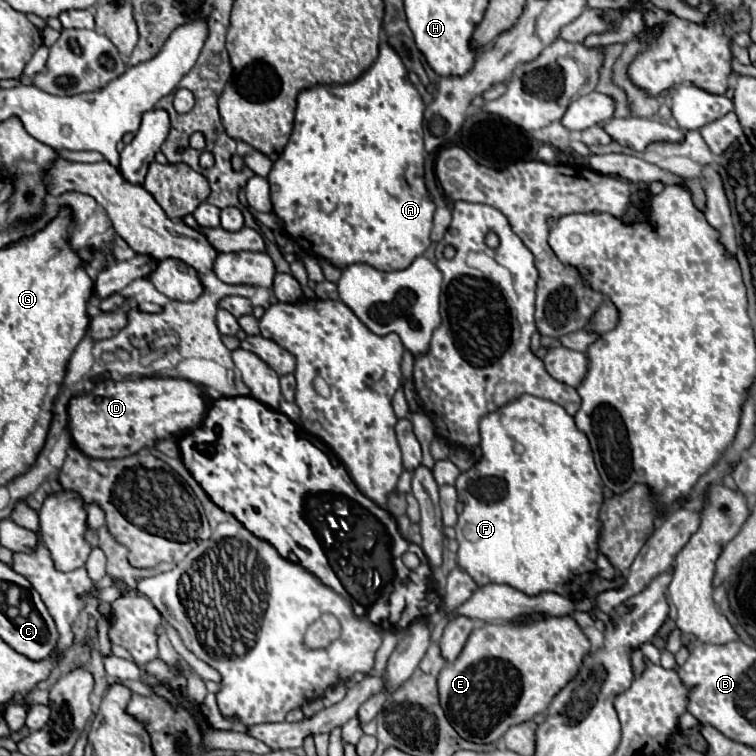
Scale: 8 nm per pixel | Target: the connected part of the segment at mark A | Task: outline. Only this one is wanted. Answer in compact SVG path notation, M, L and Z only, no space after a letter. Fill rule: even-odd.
M383 43L379 47L379 57L377 61L353 83L345 83L345 85L317 85L311 87L307 91L301 91L299 99L297 99L297 113L295 113L295 123L293 123L293 133L289 137L289 143L285 145L283 153L279 155L279 159L273 163L267 181L271 187L271 203L273 203L273 213L283 221L283 229L287 231L289 237L293 237L293 241L307 251L309 255L321 257L327 263L331 263L337 269L343 269L347 265L353 263L367 263L375 269L383 269L383 271L399 271L399 269L407 269L407 265L411 265L411 261L419 255L423 255L423 251L431 245L429 233L433 227L433 213L435 213L435 203L431 201L427 187L425 187L425 179L423 179L423 159L425 159L425 151L423 151L423 99L417 93L417 89L413 87L413 83L405 83L407 81L407 71L399 59L399 55L387 45Z

